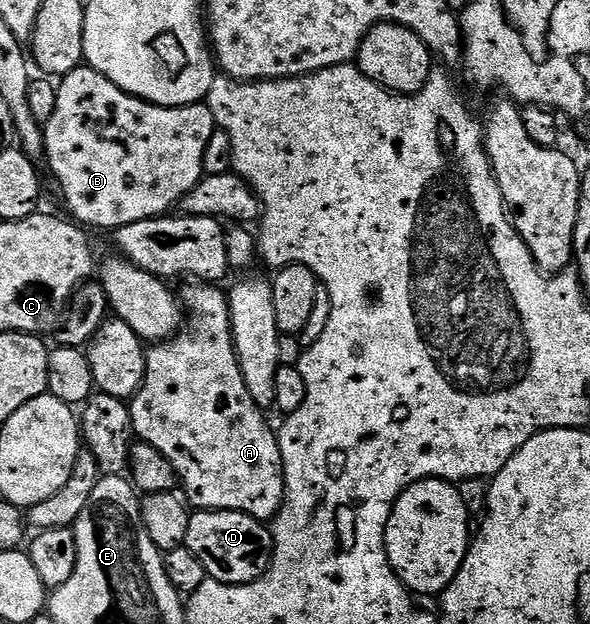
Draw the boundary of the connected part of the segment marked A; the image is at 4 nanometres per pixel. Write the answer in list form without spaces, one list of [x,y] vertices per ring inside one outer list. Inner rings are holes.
[[[190,282],[186,289],[180,293],[180,304],[185,312],[184,323],[177,329],[169,339],[155,343],[146,354],[146,373],[144,380],[129,401],[130,410],[129,425],[133,435],[141,443],[152,446],[160,450],[162,457],[170,463],[174,471],[177,483],[182,484],[181,491],[188,501],[191,509],[201,510],[203,508],[215,508],[216,510],[232,510],[233,512],[243,512],[249,516],[254,516],[260,521],[270,522],[277,516],[282,508],[282,502],[286,498],[284,490],[284,470],[282,469],[282,455],[275,429],[266,425],[263,409],[259,408],[257,402],[248,394],[248,386],[244,386],[244,374],[238,365],[238,356],[234,353],[234,336],[230,333],[230,301],[225,291],[221,292],[221,287],[210,282]]]

